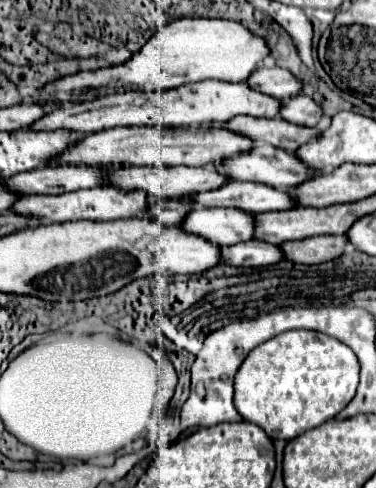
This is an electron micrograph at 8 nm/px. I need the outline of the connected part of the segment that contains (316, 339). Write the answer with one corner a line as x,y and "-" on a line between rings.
290,330
256,346
234,378
238,414
260,426
268,438
292,440
334,418
354,398
360,362
338,340
310,330

